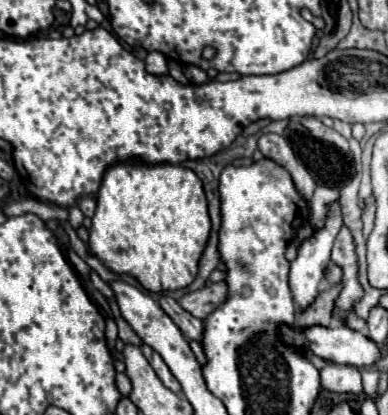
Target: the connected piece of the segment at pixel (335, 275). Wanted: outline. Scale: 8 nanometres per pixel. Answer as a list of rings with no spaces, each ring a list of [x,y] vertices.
[[[329,265],[327,267],[327,271],[325,271],[325,283],[327,285],[335,285],[335,283],[339,283],[341,281],[341,277],[343,277],[343,269],[339,267],[339,265]]]

